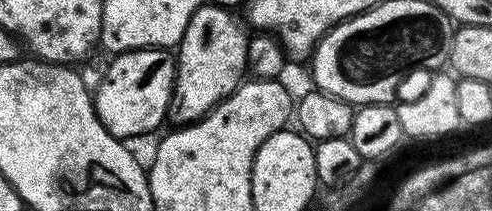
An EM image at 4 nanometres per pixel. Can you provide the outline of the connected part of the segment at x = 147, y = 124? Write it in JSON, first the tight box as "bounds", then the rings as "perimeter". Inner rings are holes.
{"bounds":[95,47,177,137],"perimeter":[[[141,47],[138,51],[118,54],[114,63],[105,71],[105,80],[95,87],[95,110],[105,128],[118,137],[125,135],[145,135],[153,131],[161,122],[165,123],[172,101],[174,80],[177,78],[177,63],[168,50],[159,47]]]}

